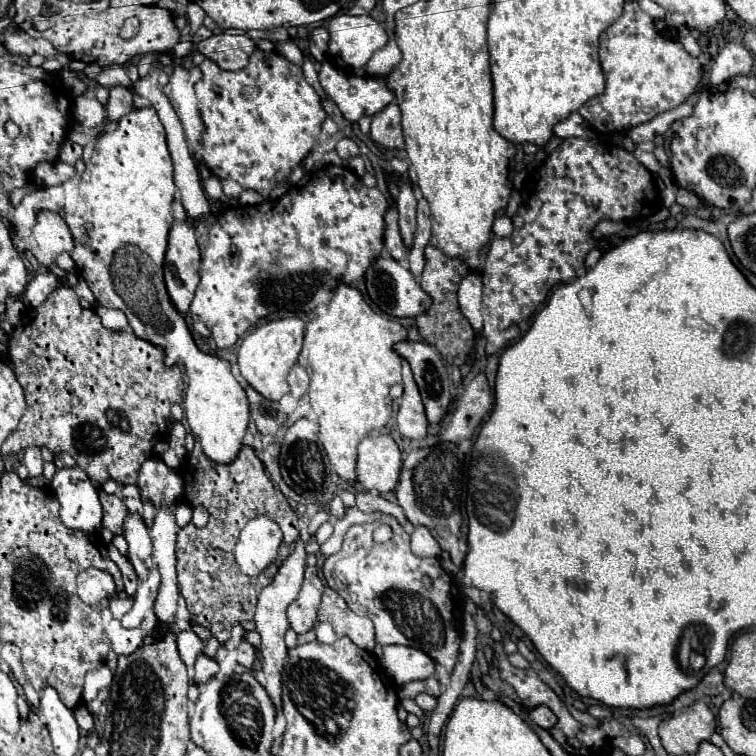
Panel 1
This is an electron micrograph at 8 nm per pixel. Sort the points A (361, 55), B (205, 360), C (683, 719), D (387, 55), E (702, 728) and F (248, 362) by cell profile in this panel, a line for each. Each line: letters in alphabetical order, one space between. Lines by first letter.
A
B
C E
D
F

